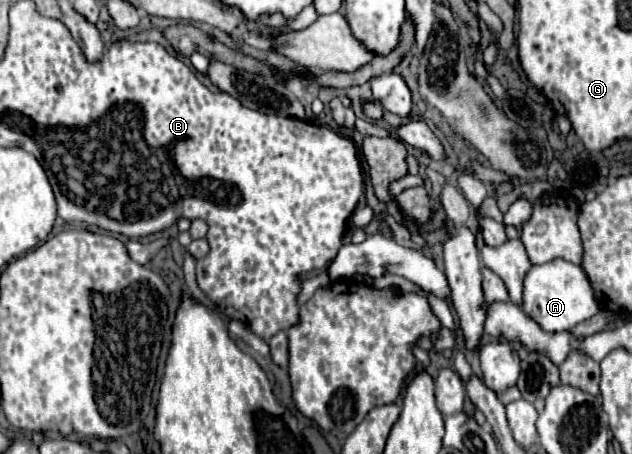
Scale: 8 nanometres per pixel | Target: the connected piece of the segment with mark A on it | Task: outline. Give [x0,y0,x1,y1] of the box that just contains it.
[523,259,599,331]

